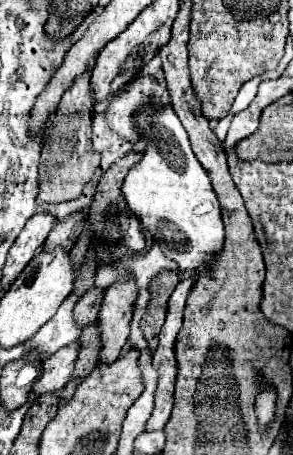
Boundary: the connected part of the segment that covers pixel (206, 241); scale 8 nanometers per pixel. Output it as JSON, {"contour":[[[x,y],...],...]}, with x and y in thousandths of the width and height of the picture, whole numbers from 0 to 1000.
{"contour":[[[512,222],[457,253],[457,275],[498,310],[485,354],[471,354],[430,385],[416,433],[444,464],[478,481],[485,508],[505,512],[573,565],[608,578],[635,609],[662,609],[683,582],[703,582],[765,534],[765,495],[751,451],[724,420],[717,389],[662,345],[642,292],[608,266],[580,226]]]}

